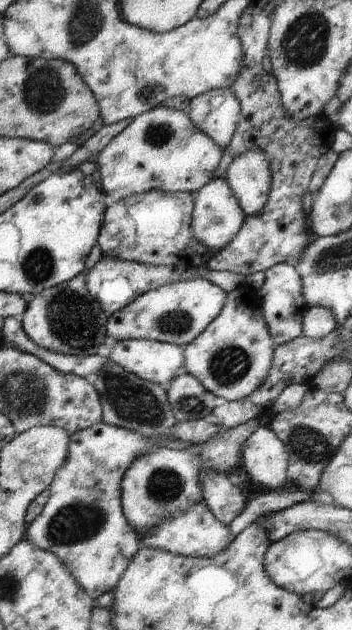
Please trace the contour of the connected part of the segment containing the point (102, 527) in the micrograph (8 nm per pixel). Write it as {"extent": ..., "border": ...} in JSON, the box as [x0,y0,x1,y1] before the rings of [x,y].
{"extent":[25,418,226,600],"border":[[[201,418],[186,422],[178,421],[171,436],[158,436],[157,438],[146,438],[140,433],[112,426],[103,421],[70,435],[67,459],[57,470],[51,485],[48,487],[50,494],[41,515],[38,515],[27,525],[25,538],[39,549],[55,554],[61,562],[65,561],[65,557],[69,557],[69,561],[64,563],[66,570],[94,600],[103,594],[113,592],[129,562],[142,547],[138,533],[125,519],[122,512],[120,483],[131,462],[149,450],[161,448],[158,441],[165,438],[189,442],[190,444],[204,444],[211,442],[225,431],[226,428],[214,424],[209,419]]]}

